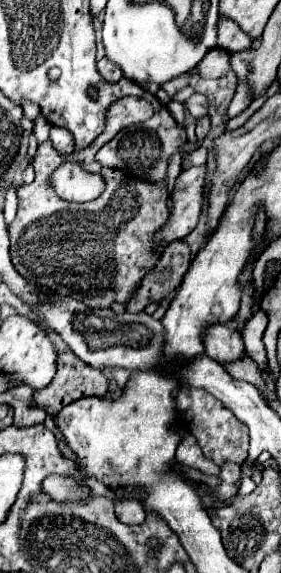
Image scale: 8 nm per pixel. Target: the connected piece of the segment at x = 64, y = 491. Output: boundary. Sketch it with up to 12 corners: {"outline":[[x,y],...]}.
{"outline":[[48,476],[42,486],[56,502],[88,498],[74,478]]}

